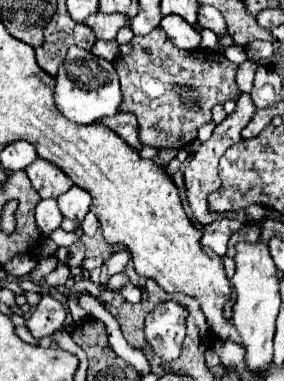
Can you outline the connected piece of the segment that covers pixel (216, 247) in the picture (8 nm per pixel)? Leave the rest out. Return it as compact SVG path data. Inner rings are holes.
M224 218L224 220L216 220L208 226L204 226L204 236L202 236L202 244L212 248L218 256L224 256L228 250L228 240L234 232L238 232L244 224L240 220L232 220L232 218Z

